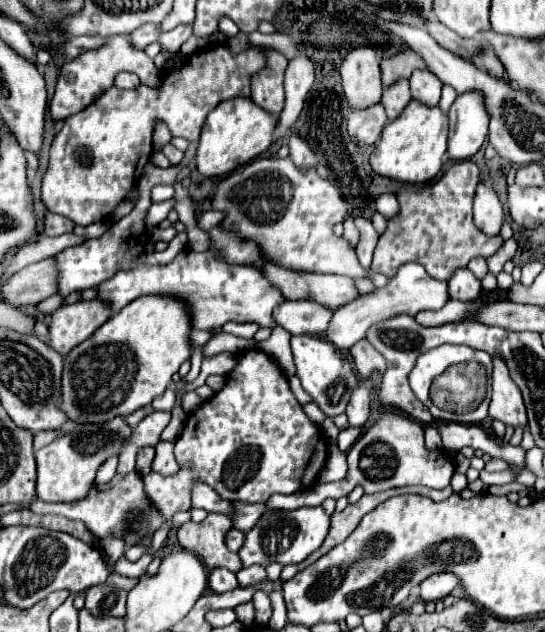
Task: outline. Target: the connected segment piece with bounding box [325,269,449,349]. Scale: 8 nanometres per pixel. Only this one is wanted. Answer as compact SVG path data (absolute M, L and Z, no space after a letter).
M399 269L395 277L389 279L389 283L383 289L375 289L373 293L361 295L355 301L339 307L333 311L333 319L327 331L327 339L337 349L349 349L359 339L363 339L369 331L369 327L387 321L397 315L415 315L423 309L441 309L447 303L447 283L435 281L427 275L425 269Z

